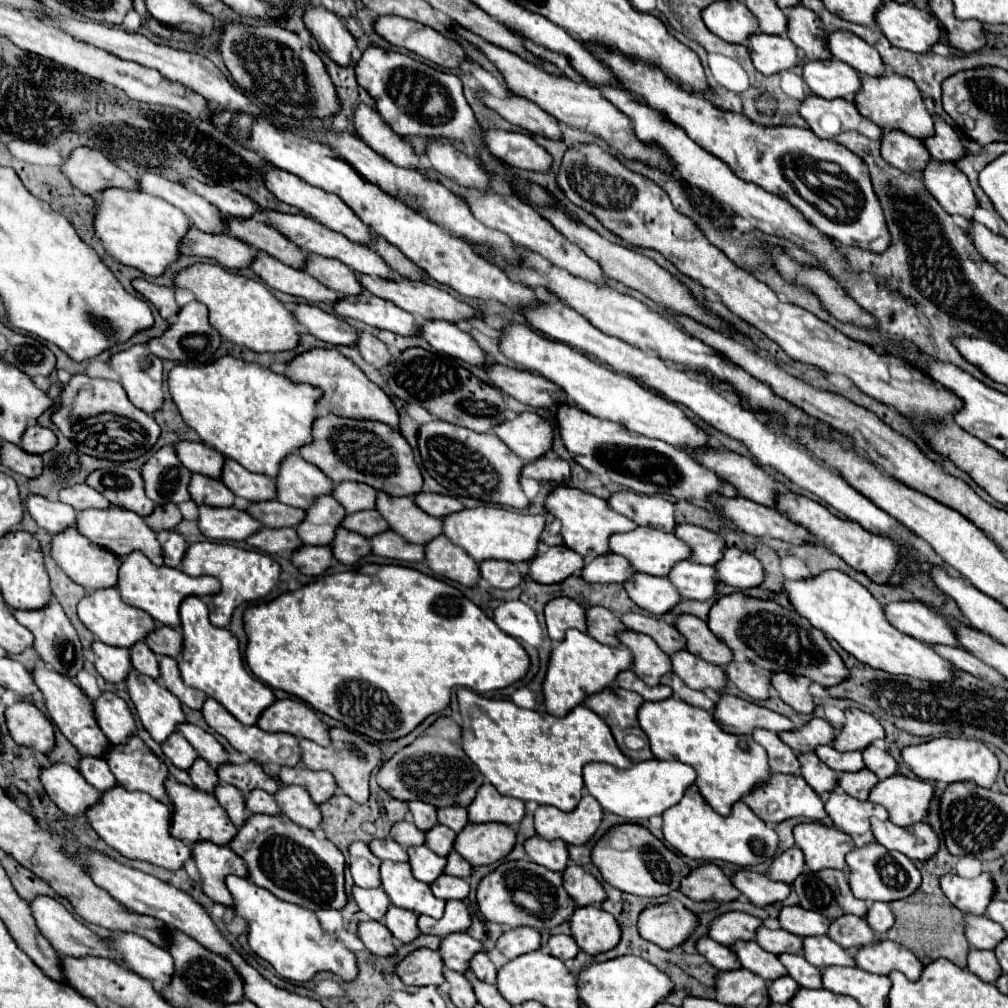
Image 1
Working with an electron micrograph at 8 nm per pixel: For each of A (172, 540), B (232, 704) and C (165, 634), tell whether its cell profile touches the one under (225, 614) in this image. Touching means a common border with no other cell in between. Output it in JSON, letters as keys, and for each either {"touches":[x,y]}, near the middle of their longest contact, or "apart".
{"A":{"touches":[182,555]},"B":{"touches":[208,616]},"C":"apart"}

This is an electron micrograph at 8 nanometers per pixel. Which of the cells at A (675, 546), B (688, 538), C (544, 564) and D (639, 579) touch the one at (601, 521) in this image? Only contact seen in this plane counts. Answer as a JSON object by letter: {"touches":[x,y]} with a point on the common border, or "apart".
{"A":{"touches":[617,532]},"B":"apart","C":{"touches":[574,551]},"D":"apart"}

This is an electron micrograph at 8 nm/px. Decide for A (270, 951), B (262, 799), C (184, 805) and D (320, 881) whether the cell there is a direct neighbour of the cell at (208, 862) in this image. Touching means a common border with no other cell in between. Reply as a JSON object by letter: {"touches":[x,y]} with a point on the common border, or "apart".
{"A":{"touches":[227,888]},"B":"apart","C":{"touches":[210,841]},"D":{"touches":[240,858]}}

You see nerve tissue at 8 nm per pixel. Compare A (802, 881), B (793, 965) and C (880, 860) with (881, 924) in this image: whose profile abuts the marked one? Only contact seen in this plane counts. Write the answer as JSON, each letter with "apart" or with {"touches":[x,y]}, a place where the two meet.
{"A":{"touches":[867,910]},"B":"apart","C":{"touches":[879,901]}}

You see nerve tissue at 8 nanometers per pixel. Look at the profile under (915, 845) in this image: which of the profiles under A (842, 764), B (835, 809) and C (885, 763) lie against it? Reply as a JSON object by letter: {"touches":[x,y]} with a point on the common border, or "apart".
{"A":"apart","B":{"touches":[876,818]},"C":"apart"}

